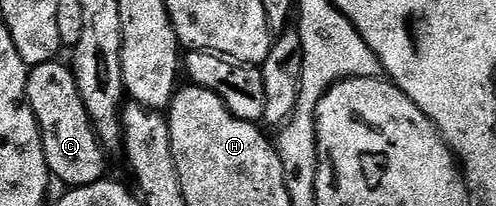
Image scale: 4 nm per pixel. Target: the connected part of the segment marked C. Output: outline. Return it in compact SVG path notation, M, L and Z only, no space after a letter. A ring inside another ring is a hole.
M57 59L33 65L26 78L26 103L38 123L44 146L44 158L50 175L62 186L83 188L107 175L103 145L94 132L88 110L80 98L78 80L69 63L58 64ZM103 152L103 153L102 153Z

